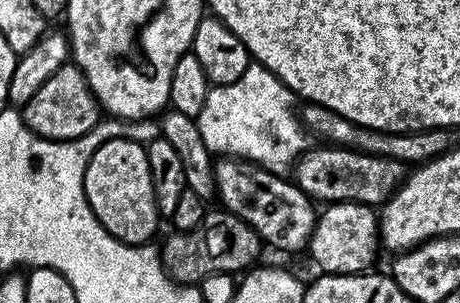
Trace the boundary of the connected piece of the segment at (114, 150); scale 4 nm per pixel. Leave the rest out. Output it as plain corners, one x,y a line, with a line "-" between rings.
117,137
98,148
84,171
84,195
96,219
100,219
104,228
125,245
145,245
155,240
154,232
160,218
146,145
141,140

